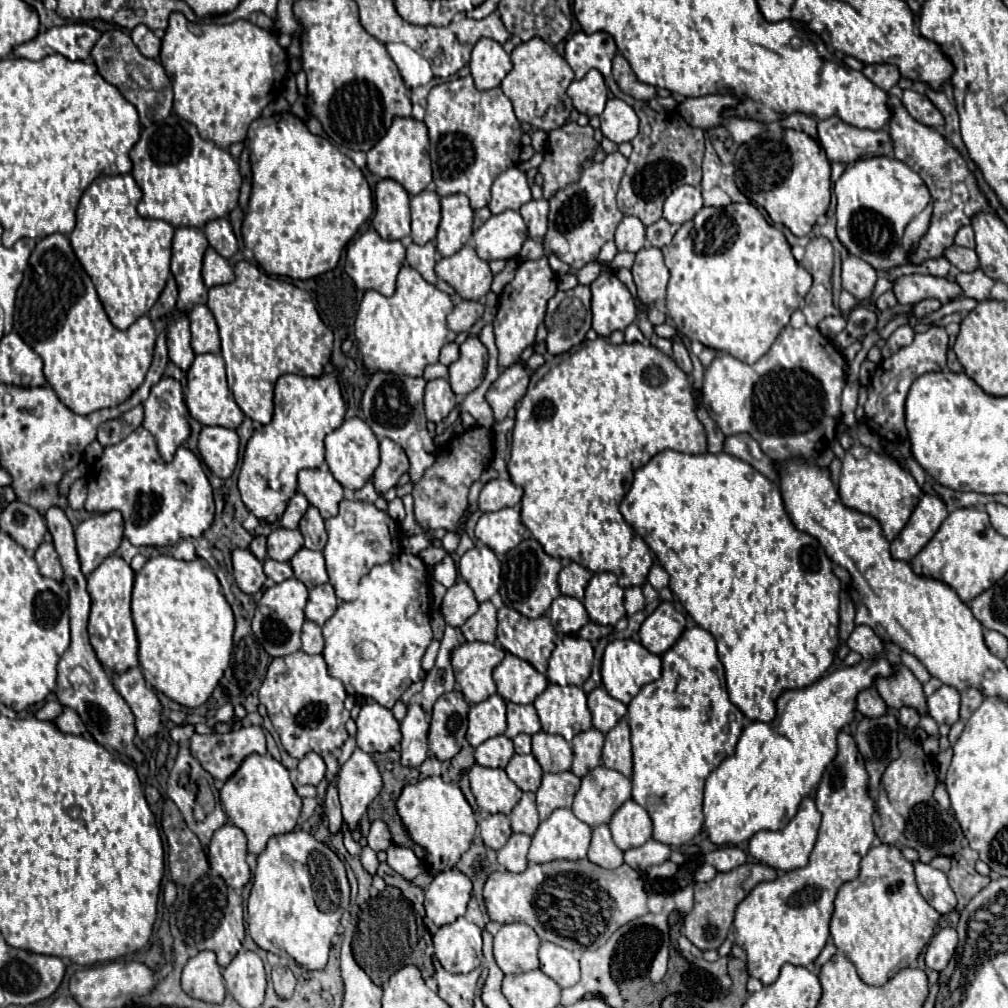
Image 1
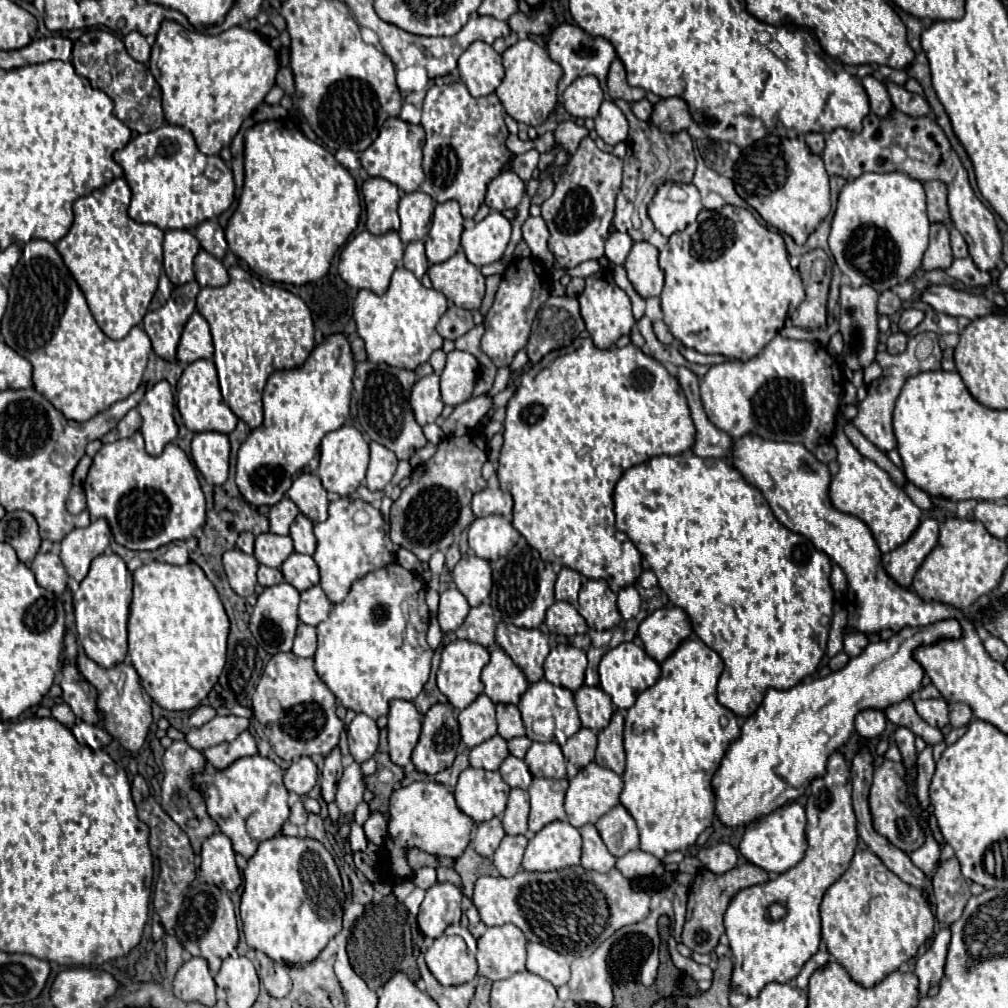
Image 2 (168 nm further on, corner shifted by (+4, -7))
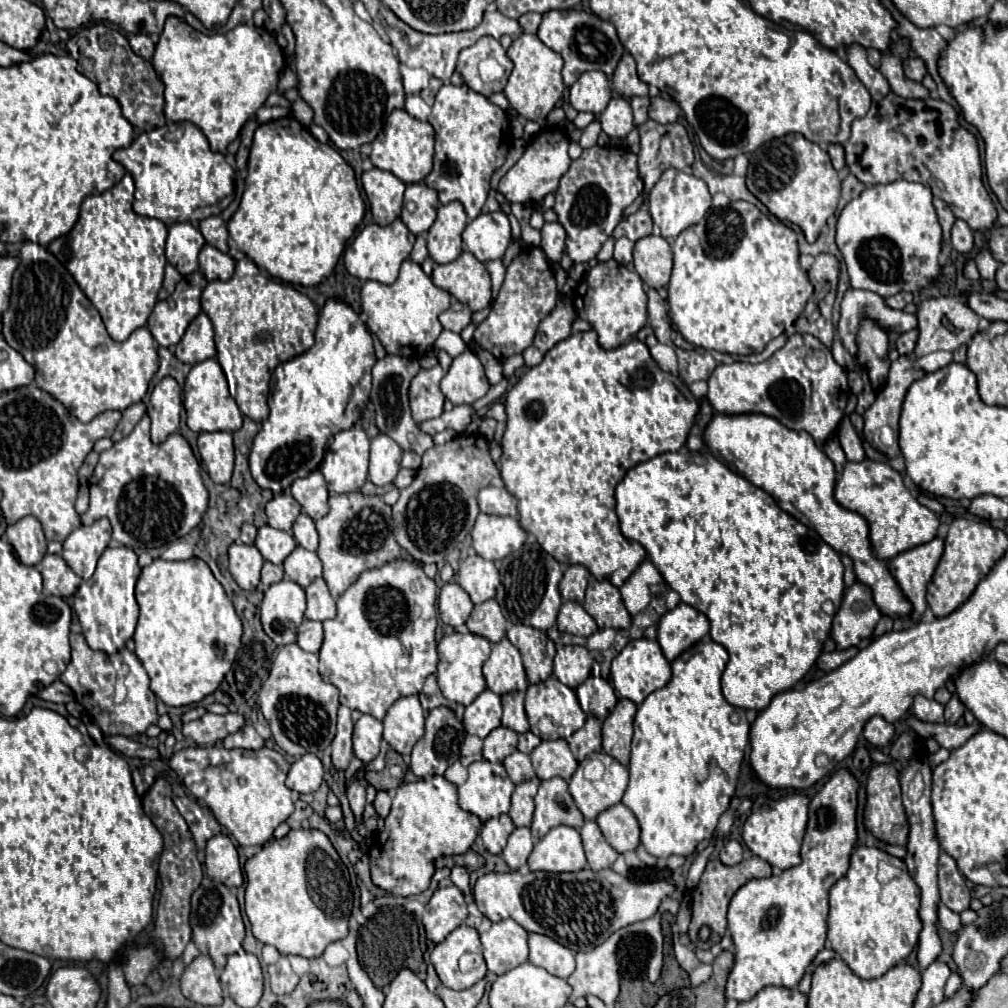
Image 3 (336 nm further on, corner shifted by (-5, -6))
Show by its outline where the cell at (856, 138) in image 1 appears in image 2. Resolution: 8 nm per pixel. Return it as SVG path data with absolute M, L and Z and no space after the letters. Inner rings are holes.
M893 108L893 118L877 118L873 112L865 116L863 130L861 134L853 134L851 130L837 128L831 134L827 134L825 140L825 152L823 152L823 162L829 174L843 176L845 180L859 178L865 172L885 172L885 170L897 170L907 174L913 180L919 182L931 182L939 180L945 182L947 186L947 206L951 214L953 226L963 234L967 246L969 246L969 256L977 264L977 268L989 272L995 270L997 264L1001 262L1001 234L995 224L993 212L975 196L967 170L963 168L959 156L951 148L943 128L937 124L937 118L933 114L913 118L907 114L901 114L899 110ZM891 146L897 146L905 152L903 162L893 162L893 152Z

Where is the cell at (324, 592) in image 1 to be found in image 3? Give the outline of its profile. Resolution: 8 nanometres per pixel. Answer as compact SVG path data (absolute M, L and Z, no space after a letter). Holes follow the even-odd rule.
M318 577L314 583L310 583L306 589L306 619L312 621L326 621L336 617L336 601L328 591L328 585L322 577Z

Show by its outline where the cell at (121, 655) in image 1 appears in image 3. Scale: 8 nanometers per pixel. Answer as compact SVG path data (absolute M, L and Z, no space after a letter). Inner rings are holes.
M108 547L98 559L94 575L78 588L74 597L74 611L90 649L114 655L132 639L140 611L134 595L134 587L140 577L136 559L136 553L128 547Z

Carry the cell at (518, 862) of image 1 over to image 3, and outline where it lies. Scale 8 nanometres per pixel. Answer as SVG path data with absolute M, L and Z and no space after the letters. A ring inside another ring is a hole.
M528 827L514 829L508 837L508 845L502 851L502 859L510 869L520 869L526 865L528 855L532 853L532 833Z

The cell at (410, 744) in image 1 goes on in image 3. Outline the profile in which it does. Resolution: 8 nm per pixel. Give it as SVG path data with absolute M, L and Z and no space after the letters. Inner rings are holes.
M418 695L398 699L384 717L384 739L408 761L412 747L422 737L424 737L424 709L418 701Z

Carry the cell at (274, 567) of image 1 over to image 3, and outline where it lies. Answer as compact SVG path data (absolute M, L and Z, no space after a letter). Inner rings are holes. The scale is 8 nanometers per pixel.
M270 561L264 563L262 567L262 585L272 585L272 583L278 583L284 579L284 569L280 565L274 565Z

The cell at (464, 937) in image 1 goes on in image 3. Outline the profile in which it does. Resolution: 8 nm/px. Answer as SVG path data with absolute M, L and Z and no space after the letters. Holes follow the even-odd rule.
M460 935L460 937L448 937L442 943L438 943L432 951L432 965L436 967L436 973L440 981L450 989L468 989L486 975L486 967L460 971L460 957L466 953L480 953L476 951L476 945L472 939Z

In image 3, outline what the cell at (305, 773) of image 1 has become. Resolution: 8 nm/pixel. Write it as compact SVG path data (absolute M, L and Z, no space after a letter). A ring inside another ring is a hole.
M314 753L302 755L288 771L286 785L298 793L314 793L322 783L322 763Z

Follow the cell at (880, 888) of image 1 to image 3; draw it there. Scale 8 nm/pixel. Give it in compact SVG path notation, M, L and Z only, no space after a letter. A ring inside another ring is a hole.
M856 847L848 873L830 889L830 913L826 923L825 947L834 949L858 977L878 979L902 963L920 941L920 889L906 873L904 861L890 857L878 847ZM880 861L902 867L902 875L890 883L878 883L876 873Z

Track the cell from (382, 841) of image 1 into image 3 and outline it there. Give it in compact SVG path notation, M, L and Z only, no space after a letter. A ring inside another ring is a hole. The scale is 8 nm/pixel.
M378 791L376 801L374 801L374 809L376 809L378 817L386 819L388 813L390 813L390 793L386 793L386 791Z

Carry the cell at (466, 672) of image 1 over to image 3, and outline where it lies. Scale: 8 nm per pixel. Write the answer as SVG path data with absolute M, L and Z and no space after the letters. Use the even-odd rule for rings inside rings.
M474 633L444 635L444 639L438 643L440 663L438 663L436 677L438 677L438 687L446 699L462 703L462 705L470 705L478 697L478 693L482 693L486 689L482 665L490 657L490 651L492 651L492 643Z

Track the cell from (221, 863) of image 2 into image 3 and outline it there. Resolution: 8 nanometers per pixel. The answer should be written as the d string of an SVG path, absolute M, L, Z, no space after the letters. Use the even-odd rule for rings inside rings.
M224 833L212 837L205 848L204 871L210 879L220 881L226 887L240 887L244 877L238 861L238 851L232 839Z

